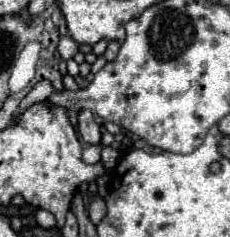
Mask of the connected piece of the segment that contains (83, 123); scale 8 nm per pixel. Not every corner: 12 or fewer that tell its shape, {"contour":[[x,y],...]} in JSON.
{"contour":[[90,110],[78,112],[78,132],[88,144],[100,144],[100,126]]}

